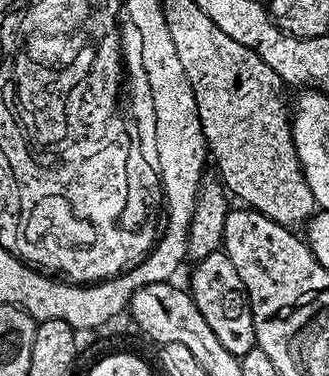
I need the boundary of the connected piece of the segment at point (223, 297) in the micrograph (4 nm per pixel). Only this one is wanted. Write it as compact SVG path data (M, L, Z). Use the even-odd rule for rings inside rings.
M219 250L208 254L203 260L193 265L194 273L190 276L188 291L194 297L200 314L204 314L204 322L212 326L212 334L220 338L224 350L241 358L256 346L254 339L254 315L250 309L250 299L246 293L244 282L240 282L240 274L236 274L236 266Z

